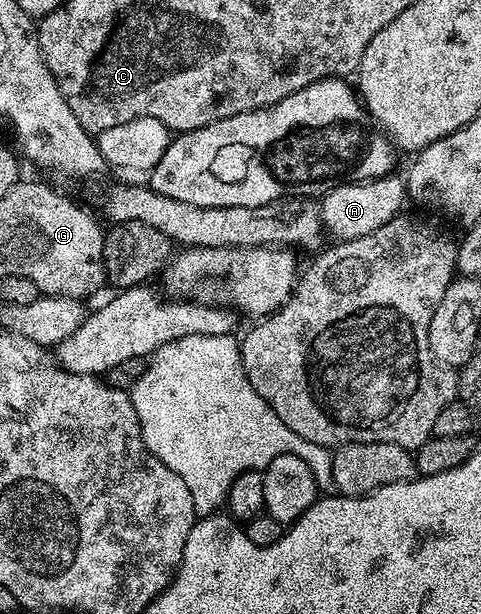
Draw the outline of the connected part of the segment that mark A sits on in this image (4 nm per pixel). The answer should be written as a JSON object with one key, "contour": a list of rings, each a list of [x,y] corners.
{"contour":[[[398,174],[381,176],[375,180],[361,180],[355,184],[338,184],[331,192],[321,197],[322,226],[334,235],[335,241],[364,238],[372,230],[380,230],[384,222],[403,211],[402,203],[407,203],[408,193],[403,177]]]}

